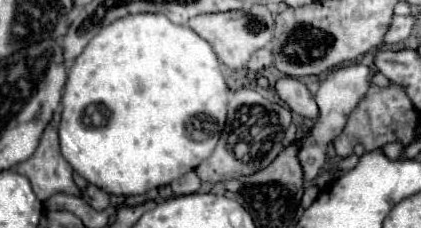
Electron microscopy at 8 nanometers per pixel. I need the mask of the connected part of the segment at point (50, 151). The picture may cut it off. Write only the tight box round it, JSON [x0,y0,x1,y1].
[17,109,79,201]

